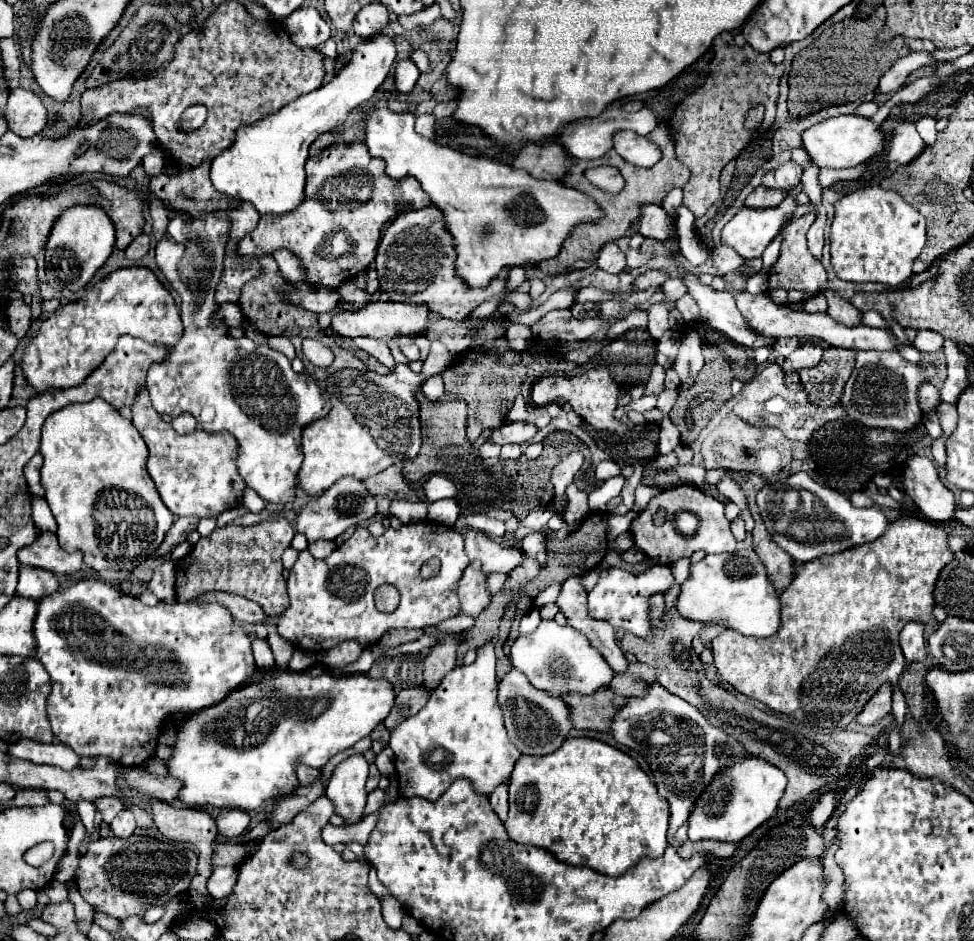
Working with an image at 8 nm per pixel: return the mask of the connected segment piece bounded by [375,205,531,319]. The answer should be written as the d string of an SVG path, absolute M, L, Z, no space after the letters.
M423 207L415 211L401 213L381 237L375 269L379 273L381 291L387 293L389 301L403 301L403 303L427 303L429 311L439 313L447 319L465 319L469 311L491 297L501 297L503 301L513 303L519 309L529 307L531 297L527 293L509 291L507 277L509 267L503 267L495 279L489 281L485 287L471 287L455 273L455 239L445 225L445 217L439 207Z

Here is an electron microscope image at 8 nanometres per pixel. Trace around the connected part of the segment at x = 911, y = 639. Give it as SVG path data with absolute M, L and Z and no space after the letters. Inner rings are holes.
M909 621L903 627L899 641L901 641L901 649L903 649L903 655L905 655L907 663L925 659L927 649L925 649L925 637L923 635L925 635L925 623Z

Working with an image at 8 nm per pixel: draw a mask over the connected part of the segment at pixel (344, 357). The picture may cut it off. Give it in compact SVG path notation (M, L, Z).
M263 255L263 257L259 257L259 263L261 263L261 277L253 279L253 283L245 283L245 287L241 291L241 299L239 299L239 305L241 305L241 311L243 311L243 317L247 319L247 323L251 323L257 331L261 331L265 335L285 335L285 337L289 337L293 341L295 349L297 349L299 359L305 359L305 355L301 353L301 341L305 337L313 337L313 339L319 339L321 343L325 343L333 351L333 355L335 355L335 361L331 363L333 371L339 371L339 369L345 369L345 367L365 371L367 367L361 359L357 359L351 351L345 351L345 349L337 347L333 337L327 337L327 333L319 327L317 313L307 311L303 307L297 307L297 305L291 305L289 301L283 301L285 299L283 289L273 283L273 281L285 281L281 277L281 271L279 271L275 259L271 255Z

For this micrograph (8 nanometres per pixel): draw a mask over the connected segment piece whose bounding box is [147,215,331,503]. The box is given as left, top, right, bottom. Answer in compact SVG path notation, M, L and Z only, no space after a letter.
M171 215L165 237L155 247L155 261L165 273L167 281L181 295L181 317L185 333L181 341L167 349L167 357L161 363L153 363L147 373L147 385L153 407L163 415L177 417L187 411L193 413L205 431L231 433L237 441L237 471L245 479L247 487L255 489L265 501L287 503L293 499L297 471L303 461L301 453L301 427L325 417L331 409L329 393L317 385L313 377L295 373L289 359L271 349L269 345L255 345L249 337L231 337L227 325L215 325L213 317L221 309L215 301L215 287L221 277L225 243L229 237L229 221L225 215L205 215L183 223L181 217Z

